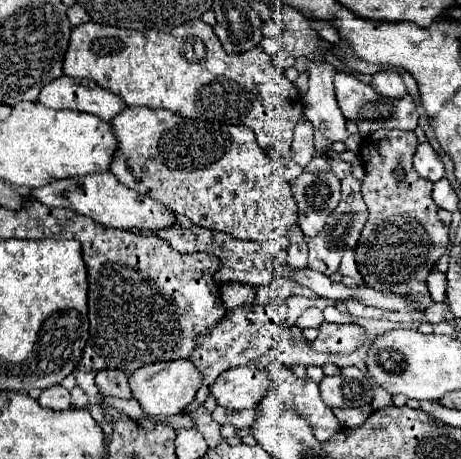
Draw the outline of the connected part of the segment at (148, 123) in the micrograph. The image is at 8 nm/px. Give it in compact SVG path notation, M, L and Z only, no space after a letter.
M124 107L110 121L110 127L118 139L118 149L110 163L110 171L116 179L124 187L152 197L166 209L190 217L194 225L228 233L234 239L258 243L290 237L292 229L298 225L298 207L290 193L290 183L276 171L248 127L184 119L176 113L150 107Z

